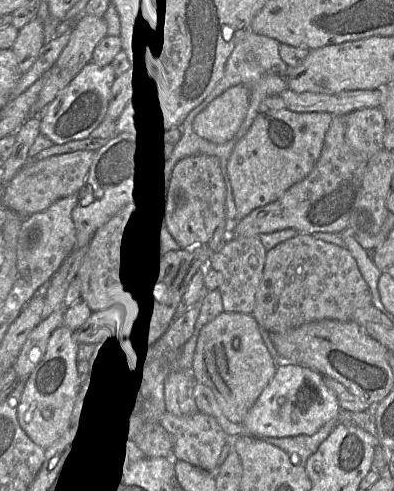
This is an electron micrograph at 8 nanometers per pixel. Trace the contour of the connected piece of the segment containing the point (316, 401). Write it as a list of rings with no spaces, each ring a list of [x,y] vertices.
[[[281,363],[266,387],[243,421],[248,434],[253,437],[284,437],[299,434],[313,434],[328,421],[334,419],[341,410],[335,392],[330,389],[319,372],[297,364]]]

